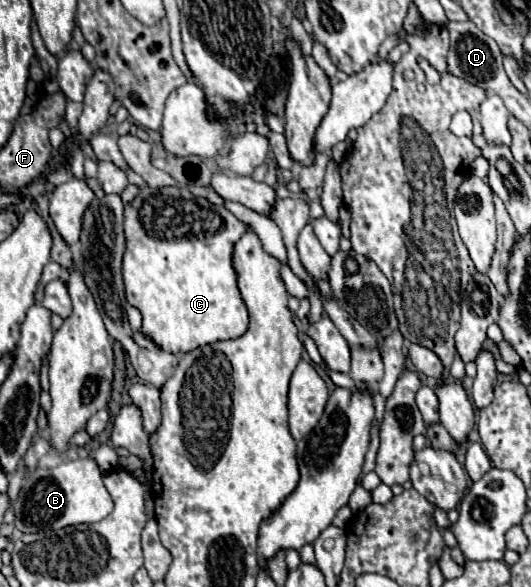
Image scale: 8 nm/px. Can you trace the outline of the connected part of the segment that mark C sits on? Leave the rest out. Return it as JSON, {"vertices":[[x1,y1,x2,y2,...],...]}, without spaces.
{"vertices":[[141,186,137,196,125,204,125,294,127,302,143,316,141,332,161,350,171,354,185,354,205,344,239,338,247,330,249,316,231,264,233,246,245,234,245,228,247,224,237,220,223,206,215,206,207,198,193,196,187,188,177,186]]}

